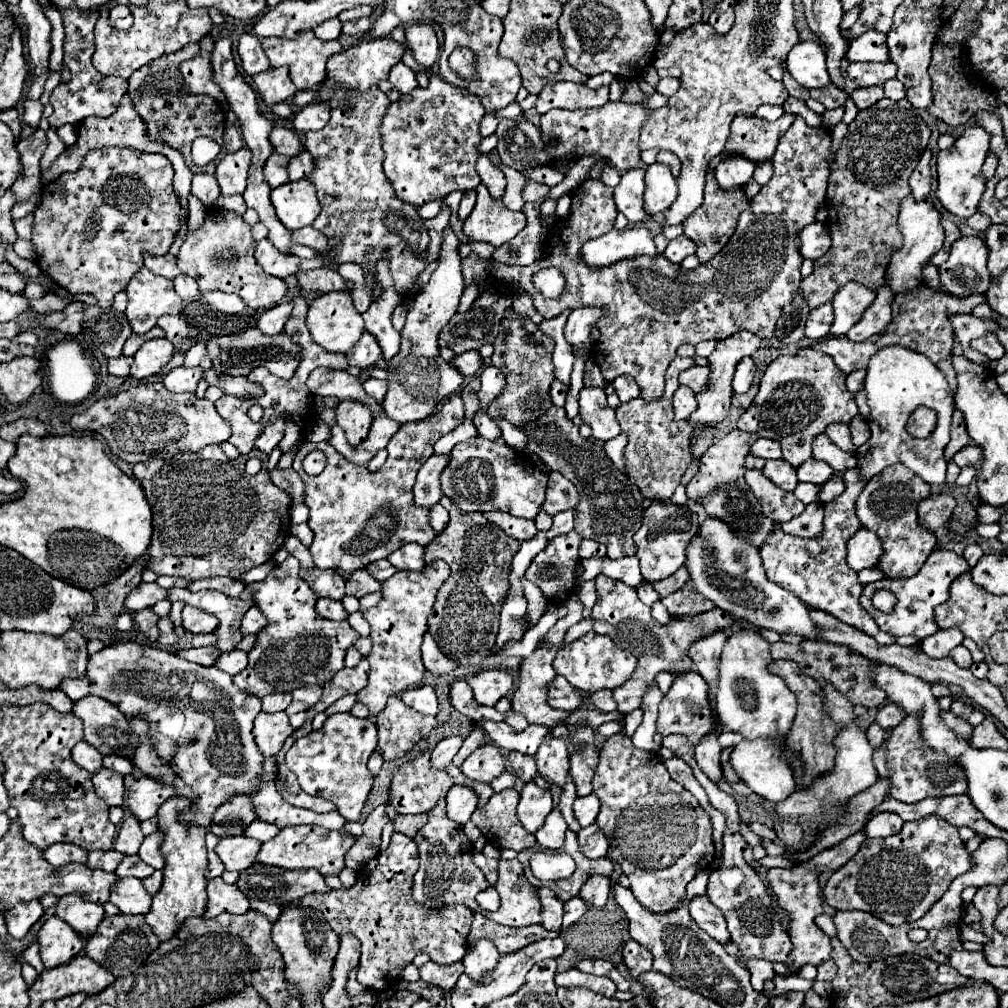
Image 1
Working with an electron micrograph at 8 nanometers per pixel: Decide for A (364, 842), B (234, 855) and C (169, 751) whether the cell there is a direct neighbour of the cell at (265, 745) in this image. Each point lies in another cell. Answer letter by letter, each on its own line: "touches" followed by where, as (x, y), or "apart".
A: apart
B: apart
C: touches (253, 736)

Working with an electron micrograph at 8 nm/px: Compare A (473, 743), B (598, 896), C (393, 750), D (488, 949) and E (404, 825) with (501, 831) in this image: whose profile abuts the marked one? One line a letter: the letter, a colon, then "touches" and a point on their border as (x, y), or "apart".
A: apart
B: apart
C: apart
D: apart
E: apart

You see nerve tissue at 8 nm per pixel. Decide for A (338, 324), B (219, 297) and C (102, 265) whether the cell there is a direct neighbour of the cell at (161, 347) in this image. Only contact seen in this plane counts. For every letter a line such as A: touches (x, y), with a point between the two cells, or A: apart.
A: apart
B: apart
C: apart

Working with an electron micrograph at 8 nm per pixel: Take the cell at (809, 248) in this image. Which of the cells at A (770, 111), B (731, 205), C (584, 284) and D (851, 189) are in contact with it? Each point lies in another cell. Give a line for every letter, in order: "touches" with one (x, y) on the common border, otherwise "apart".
A: apart
B: apart
C: touches (799, 239)
D: touches (830, 238)

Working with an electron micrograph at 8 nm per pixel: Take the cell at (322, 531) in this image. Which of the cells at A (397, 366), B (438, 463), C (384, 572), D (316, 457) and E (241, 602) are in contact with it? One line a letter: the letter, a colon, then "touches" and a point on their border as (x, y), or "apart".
A: touches (431, 414)
B: touches (415, 482)
C: touches (376, 560)
D: touches (306, 456)
E: apart

